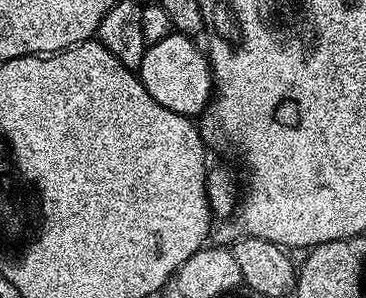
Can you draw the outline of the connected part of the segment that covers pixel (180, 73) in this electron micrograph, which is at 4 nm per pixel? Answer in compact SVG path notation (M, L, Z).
M179 33L162 37L162 41L145 46L138 68L146 93L150 93L150 97L154 97L158 105L166 105L166 109L189 117L199 116L207 108L214 94L212 64L208 62L201 44L199 47L196 42L195 38Z

